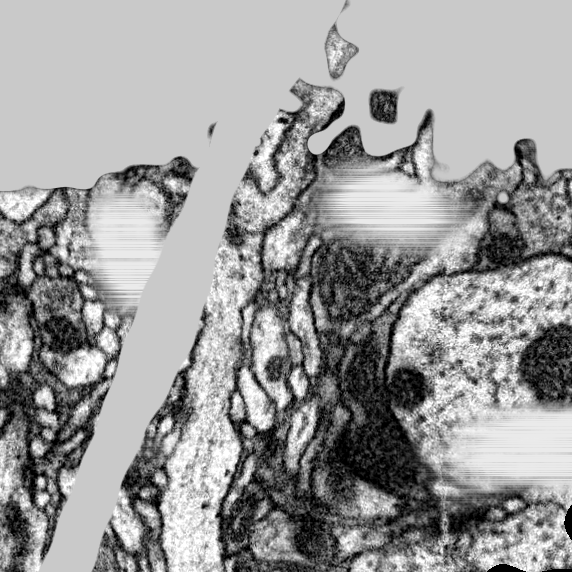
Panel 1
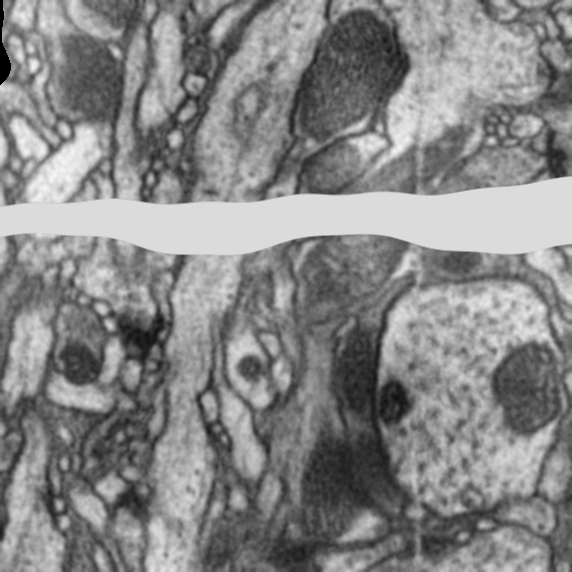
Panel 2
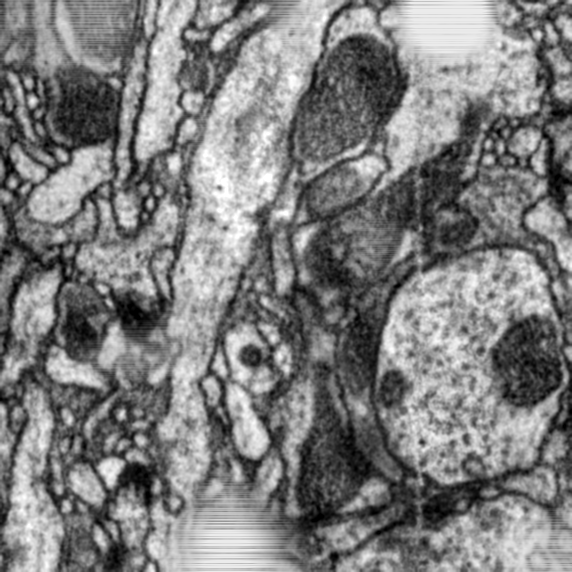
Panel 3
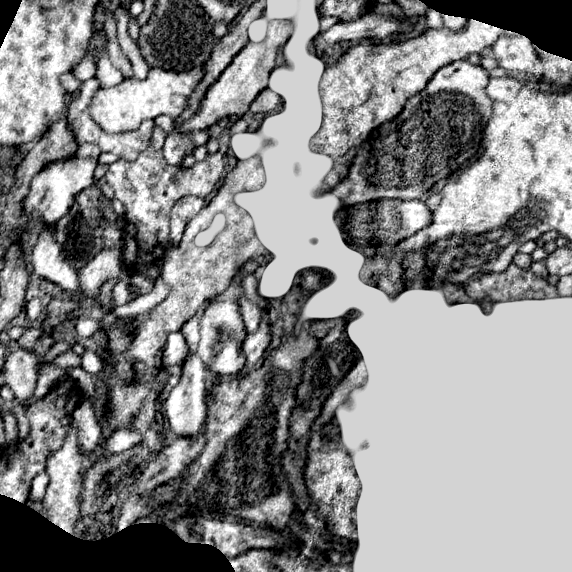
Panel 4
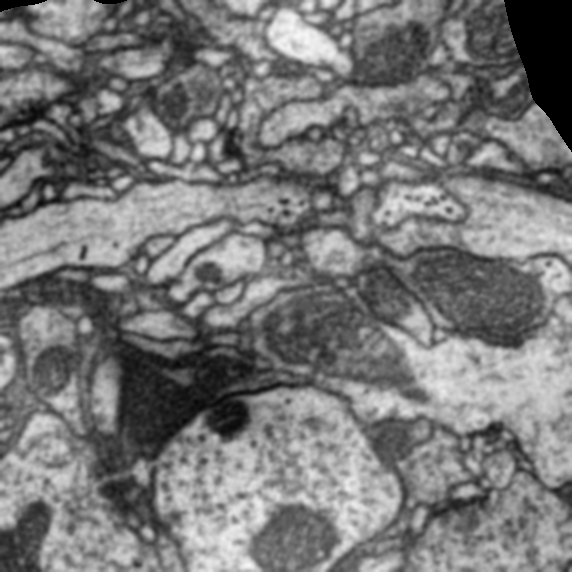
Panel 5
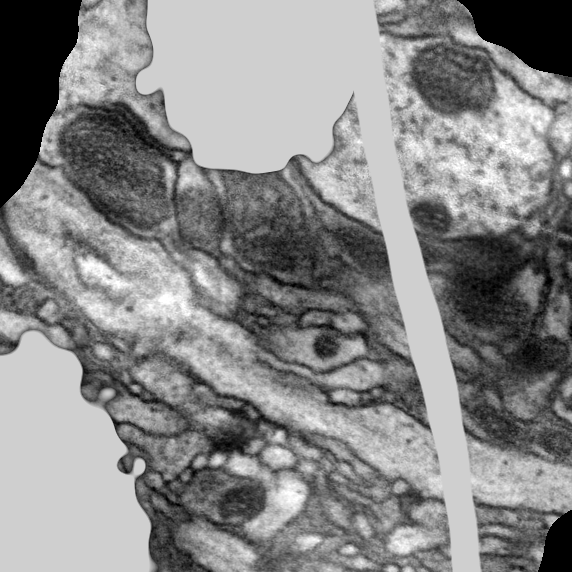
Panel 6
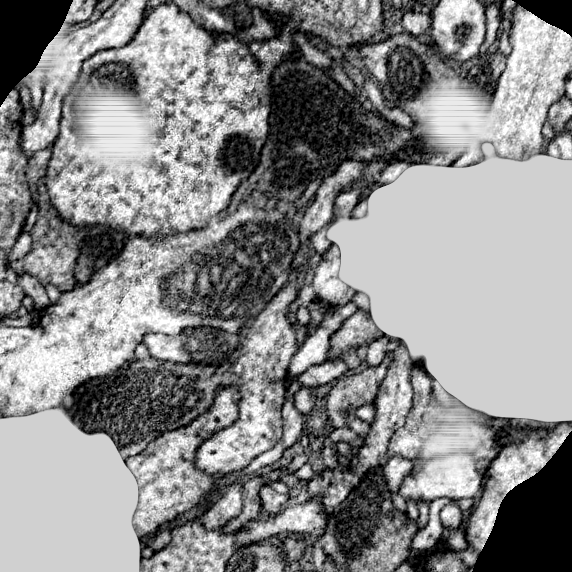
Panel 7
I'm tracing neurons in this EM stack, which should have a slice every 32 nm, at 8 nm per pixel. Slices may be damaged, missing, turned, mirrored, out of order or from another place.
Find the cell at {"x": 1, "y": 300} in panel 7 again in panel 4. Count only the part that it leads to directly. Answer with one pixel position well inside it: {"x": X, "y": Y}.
{"x": 563, "y": 261}

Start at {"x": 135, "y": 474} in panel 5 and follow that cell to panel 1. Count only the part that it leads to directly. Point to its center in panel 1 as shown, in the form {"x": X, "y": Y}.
{"x": 443, "y": 489}

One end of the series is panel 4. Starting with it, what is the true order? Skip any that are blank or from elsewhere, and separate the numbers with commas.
4, 3, 2, 6, 1, 5, 7

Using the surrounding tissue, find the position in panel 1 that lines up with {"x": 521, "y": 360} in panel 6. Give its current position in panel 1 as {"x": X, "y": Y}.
{"x": 304, "y": 522}

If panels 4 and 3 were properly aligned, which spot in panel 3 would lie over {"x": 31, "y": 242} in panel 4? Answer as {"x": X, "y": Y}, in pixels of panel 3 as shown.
{"x": 37, "y": 358}

